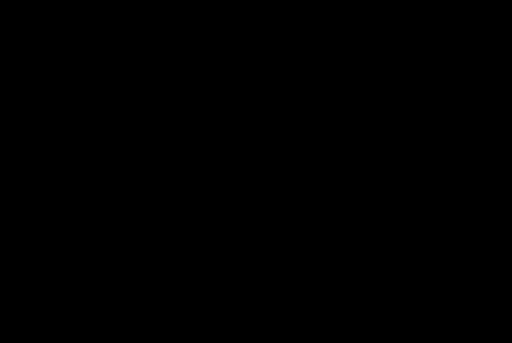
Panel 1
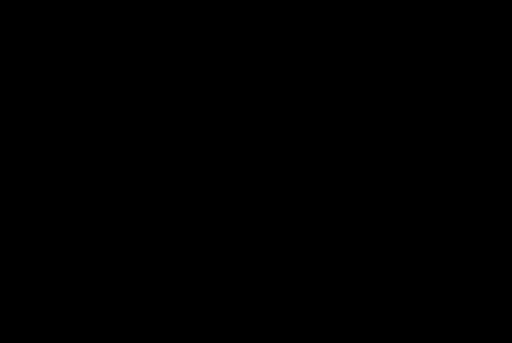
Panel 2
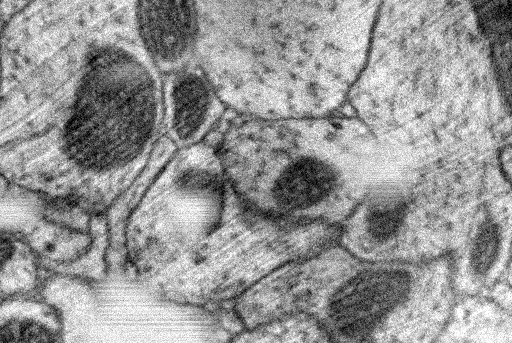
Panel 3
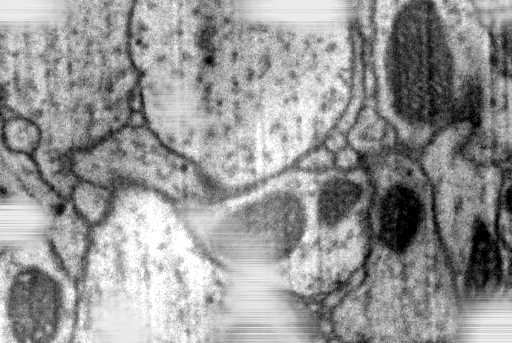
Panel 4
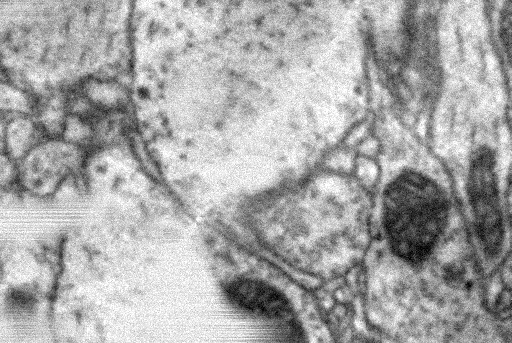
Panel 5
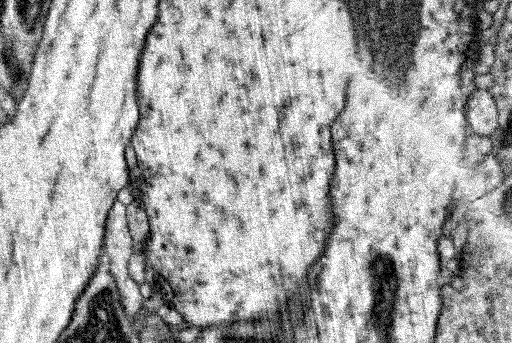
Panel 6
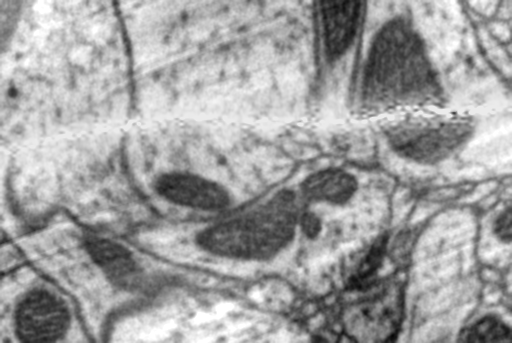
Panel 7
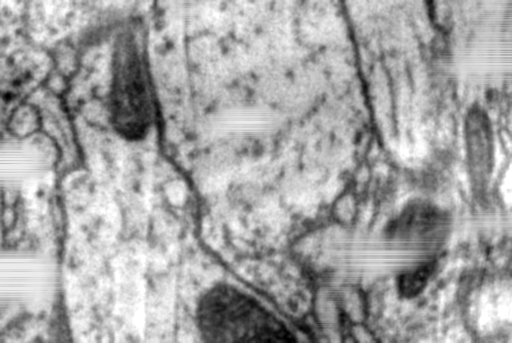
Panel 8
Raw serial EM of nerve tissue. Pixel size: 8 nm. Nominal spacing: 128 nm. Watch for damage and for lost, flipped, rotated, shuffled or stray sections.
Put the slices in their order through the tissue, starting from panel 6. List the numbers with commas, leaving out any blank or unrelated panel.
6, 8, 5, 4, 7, 3

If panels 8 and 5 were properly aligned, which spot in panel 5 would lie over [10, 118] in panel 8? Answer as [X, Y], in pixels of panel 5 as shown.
[7, 123]

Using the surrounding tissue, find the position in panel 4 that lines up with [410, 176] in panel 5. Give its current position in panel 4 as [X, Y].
[401, 185]

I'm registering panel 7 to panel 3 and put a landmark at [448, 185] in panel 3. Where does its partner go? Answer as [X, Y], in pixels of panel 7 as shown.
[70, 169]

